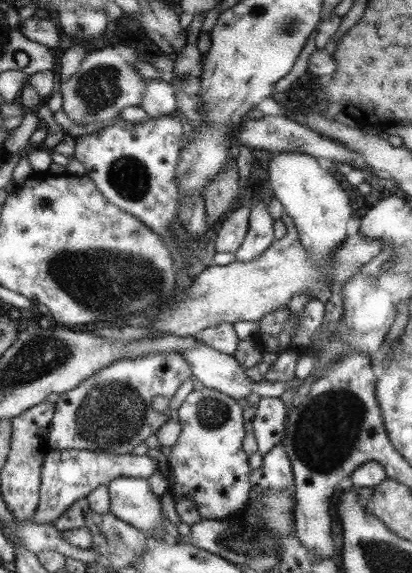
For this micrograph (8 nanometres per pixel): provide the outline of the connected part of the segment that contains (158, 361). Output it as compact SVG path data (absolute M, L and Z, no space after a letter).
M178 351L155 353L153 355L147 355L135 359L121 359L119 361L114 361L111 365L102 367L99 371L91 374L91 376L87 377L87 379L85 379L72 391L67 391L66 393L60 395L59 400L55 405L53 419L51 419L51 427L49 427L49 431L47 431L48 445L52 450L59 451L67 449L81 449L109 454L131 454L137 445L143 443L147 437L155 434L155 431L159 431L159 429L168 422L167 419L169 419L169 417L167 416L167 410L162 413L155 412L155 409L151 404L153 402L153 397L161 396L171 402L182 382L184 382L188 377L191 377L191 375L192 371L189 367L189 363L183 359L183 355L180 355Z

